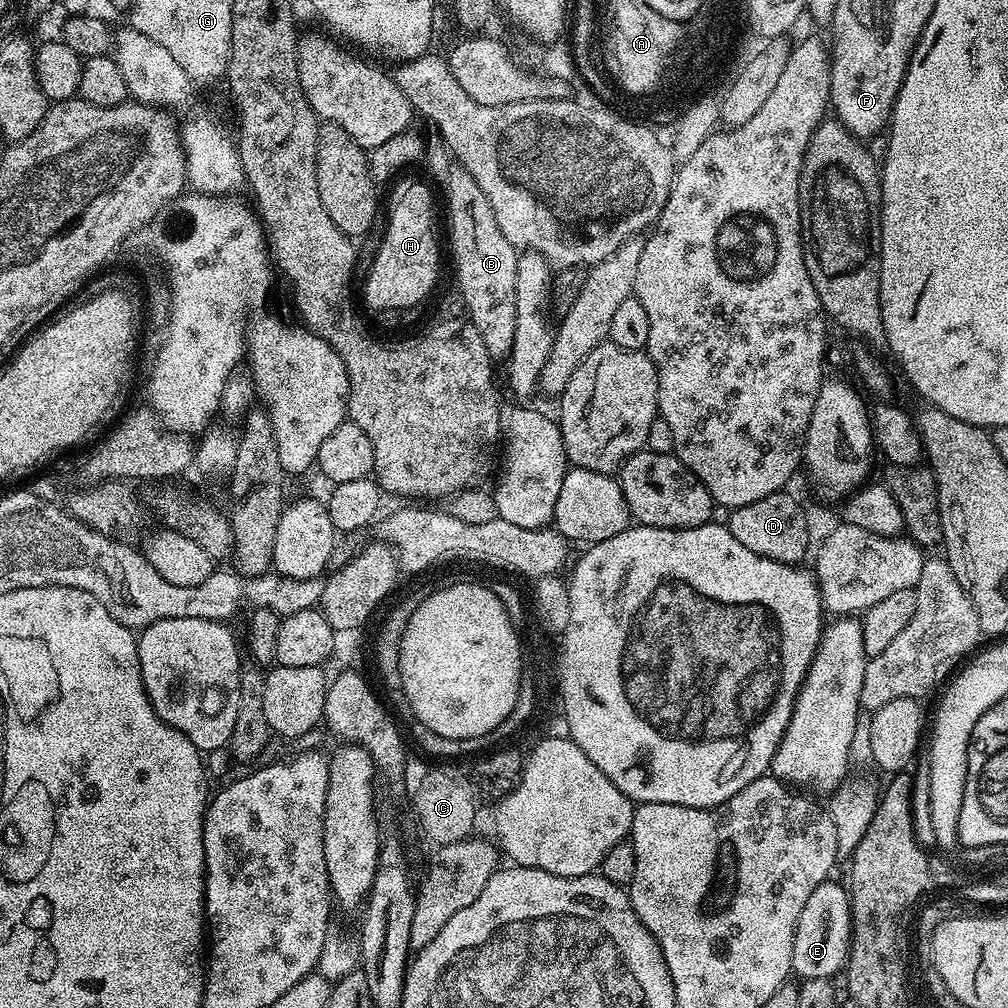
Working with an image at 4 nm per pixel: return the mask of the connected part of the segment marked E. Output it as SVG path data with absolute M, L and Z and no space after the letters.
M829 878L810 894L802 914L798 914L798 926L792 947L792 971L801 981L835 977L835 972L848 962L848 949L852 947L852 906L848 903L848 890L843 883L835 884Z

